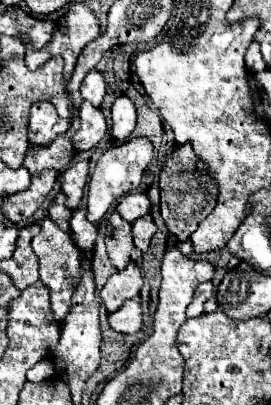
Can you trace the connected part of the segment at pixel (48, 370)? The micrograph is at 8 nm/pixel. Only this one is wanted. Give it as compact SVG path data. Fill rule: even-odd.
M42 359L26 373L26 378L32 382L41 382L50 379L55 374L55 368L50 359Z

